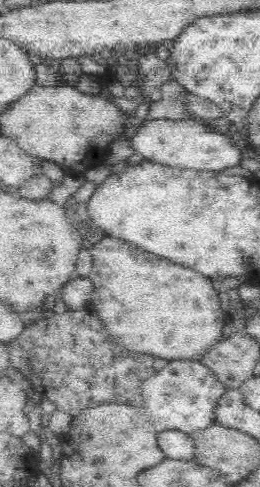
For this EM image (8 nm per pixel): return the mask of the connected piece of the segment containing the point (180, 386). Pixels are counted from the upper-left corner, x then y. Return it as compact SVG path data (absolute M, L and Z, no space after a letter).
M170 360L160 372L143 381L142 407L150 412L154 428L162 430L178 429L191 433L206 428L215 422L214 411L219 398L227 388L217 376L201 361Z

